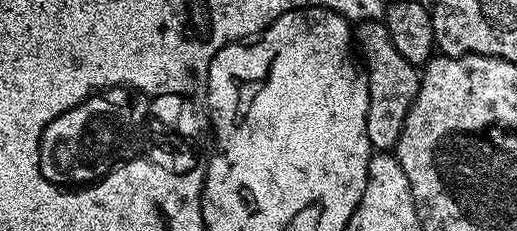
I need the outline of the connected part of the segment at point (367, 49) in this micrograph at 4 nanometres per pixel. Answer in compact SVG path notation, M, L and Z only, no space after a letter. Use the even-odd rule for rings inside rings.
M383 20L359 22L354 29L354 41L362 54L362 65L366 70L368 83L368 110L366 111L368 141L373 150L395 150L398 139L402 135L402 127L406 123L406 115L418 95L420 73L417 66L402 59L402 54L398 52L398 47L394 47L390 39L390 31Z

